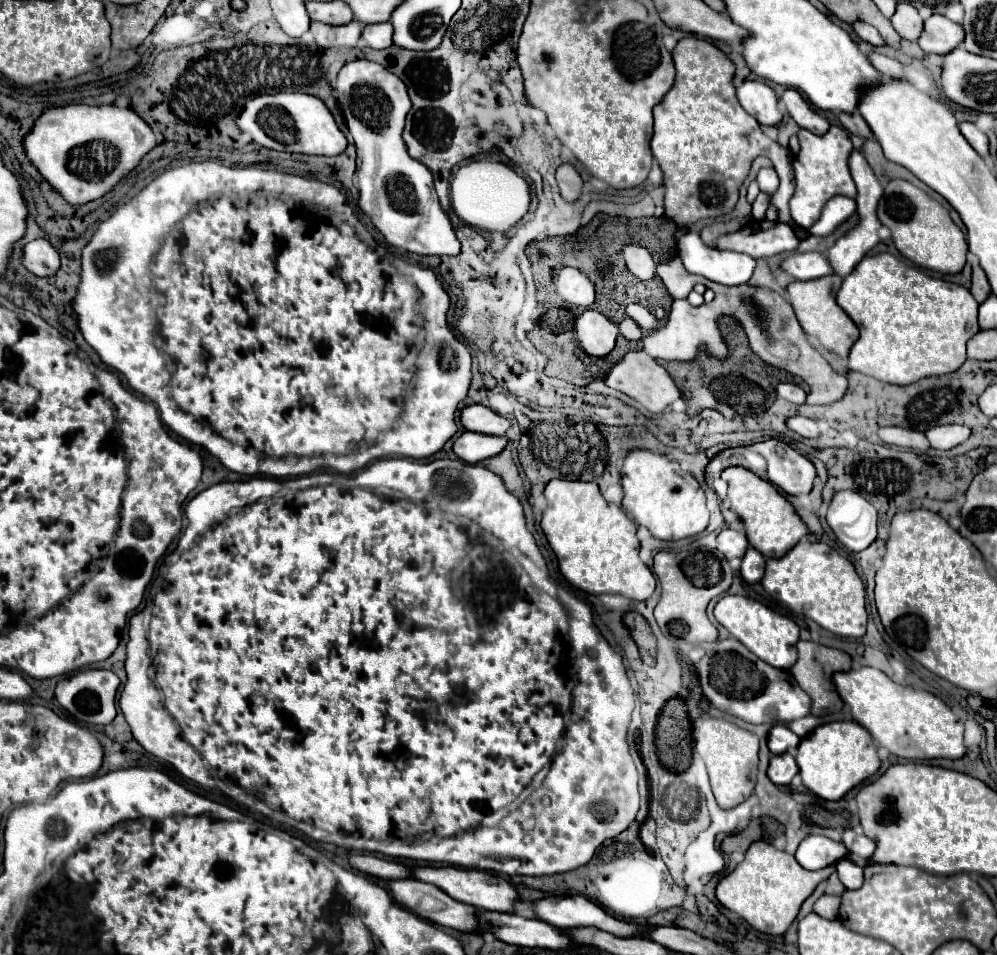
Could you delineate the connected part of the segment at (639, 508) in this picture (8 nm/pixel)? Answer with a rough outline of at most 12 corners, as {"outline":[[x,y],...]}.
{"outline":[[649,450],[621,468],[623,508],[659,540],[701,534],[699,482]]}

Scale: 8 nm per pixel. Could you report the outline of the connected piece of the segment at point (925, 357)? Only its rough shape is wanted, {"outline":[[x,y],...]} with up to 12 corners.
{"outline":[[893,254],[837,304],[849,370],[887,384],[955,372],[977,302]]}

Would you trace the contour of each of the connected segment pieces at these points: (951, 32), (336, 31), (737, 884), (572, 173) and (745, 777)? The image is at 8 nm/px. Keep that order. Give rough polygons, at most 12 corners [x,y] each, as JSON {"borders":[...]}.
{"borders":[[[941,14],[925,20],[917,42],[927,54],[947,54],[963,40],[959,24]],[[313,22],[309,32],[321,48],[353,48],[363,26]],[[765,840],[717,884],[717,900],[755,930],[787,932],[813,882]],[[571,164],[557,168],[561,196],[569,202],[581,194],[583,180]],[[695,720],[695,750],[717,804],[735,808],[757,780],[757,736]]]}

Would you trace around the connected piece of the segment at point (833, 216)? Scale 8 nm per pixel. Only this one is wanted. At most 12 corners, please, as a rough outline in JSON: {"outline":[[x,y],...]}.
{"outline":[[833,196],[813,224],[813,236],[831,234],[855,212],[855,200]]}

